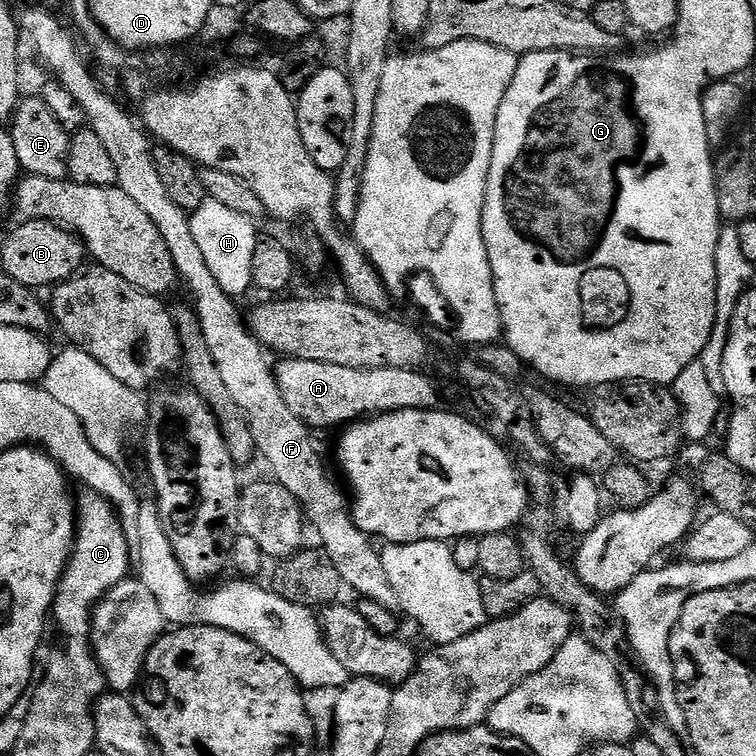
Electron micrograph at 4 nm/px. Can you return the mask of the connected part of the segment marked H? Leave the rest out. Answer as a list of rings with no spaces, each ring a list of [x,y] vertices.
[[[206,198],[196,212],[191,213],[194,238],[198,242],[202,254],[206,257],[206,266],[210,266],[210,274],[218,278],[218,284],[226,294],[240,298],[247,288],[253,287],[252,267],[254,266],[254,250],[258,233],[249,217],[230,210],[230,206],[222,206],[222,202]]]

